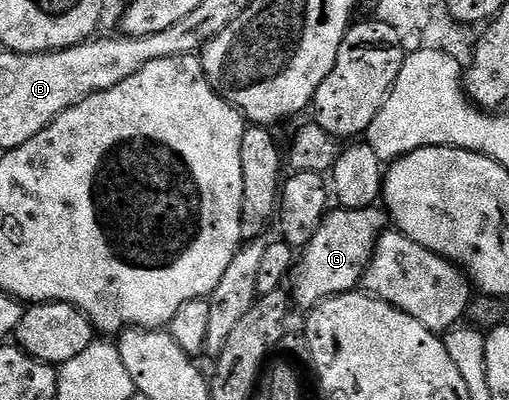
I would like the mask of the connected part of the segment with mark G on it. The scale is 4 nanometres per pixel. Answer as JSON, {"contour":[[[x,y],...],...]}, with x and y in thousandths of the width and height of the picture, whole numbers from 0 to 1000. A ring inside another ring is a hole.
{"contour":[[[654,520],[637,540],[617,598],[587,635],[570,685],[572,750],[597,778],[611,778],[644,743],[690,733],[715,700],[727,648],[749,583],[764,570],[766,545],[752,520]],[[574,713],[574,718],[572,718]]]}

